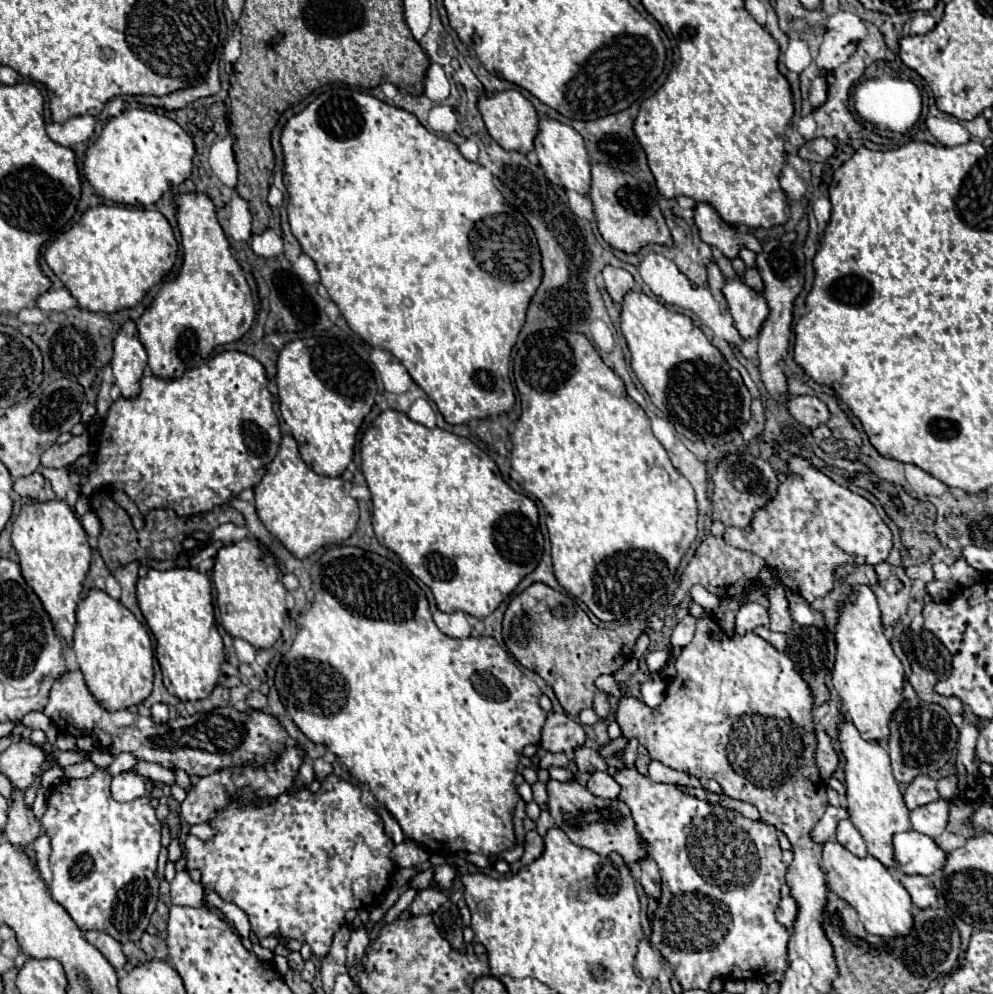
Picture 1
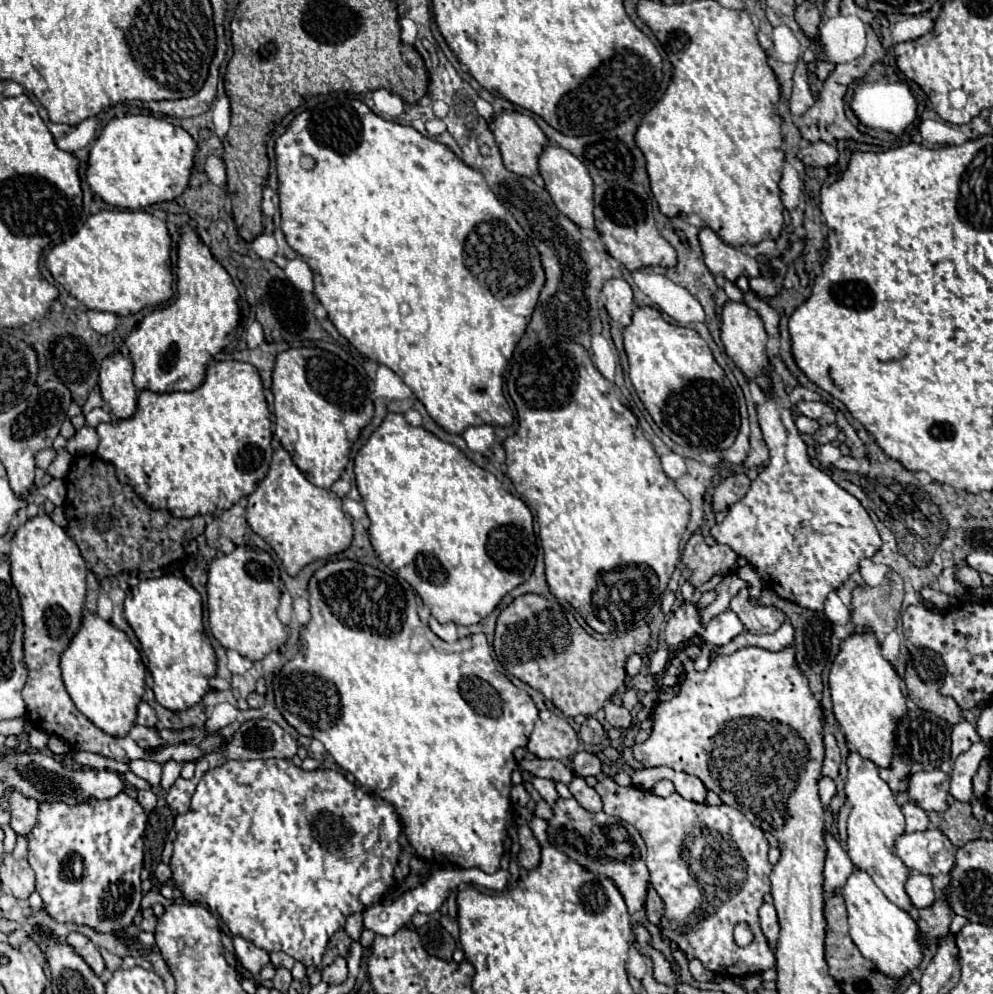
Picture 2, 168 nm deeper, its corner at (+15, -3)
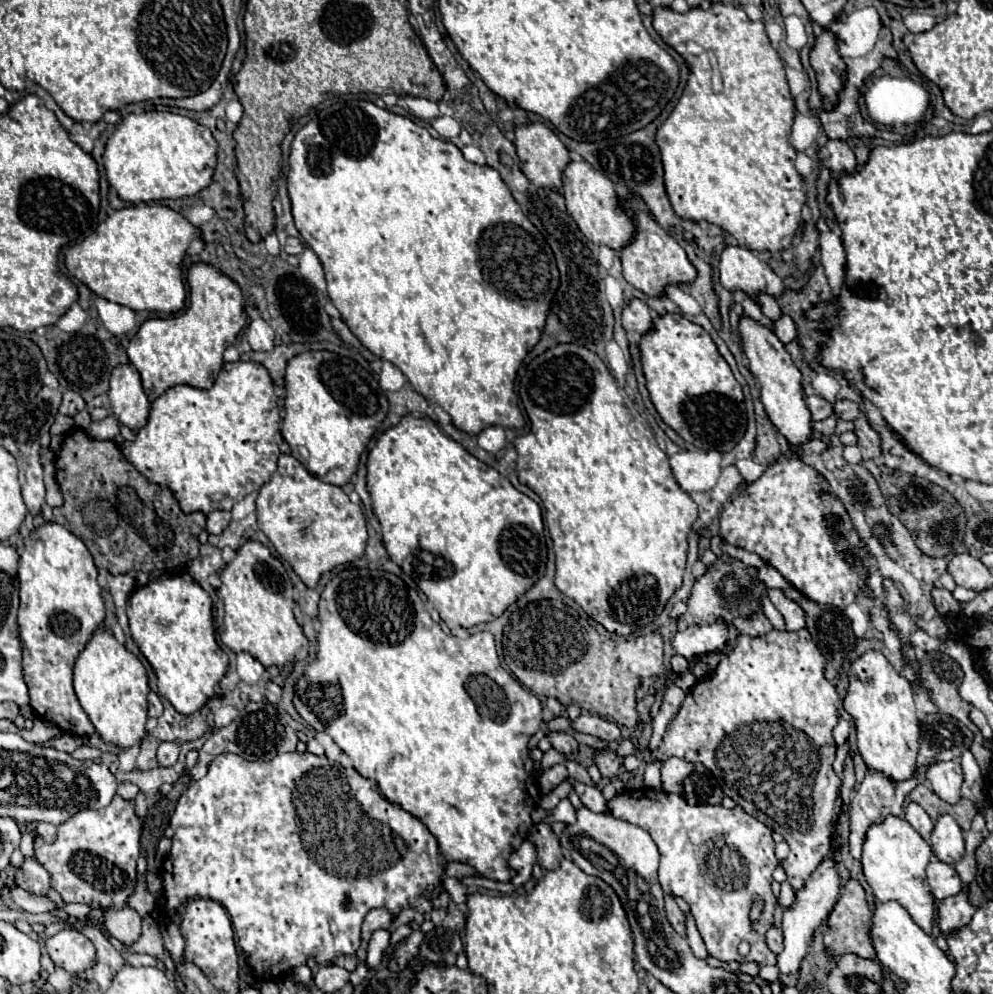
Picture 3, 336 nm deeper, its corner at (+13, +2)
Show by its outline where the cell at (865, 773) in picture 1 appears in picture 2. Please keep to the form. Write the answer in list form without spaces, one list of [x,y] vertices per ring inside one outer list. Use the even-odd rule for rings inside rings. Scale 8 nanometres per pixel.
[[[850,750],[846,758],[846,768],[848,778],[844,794],[846,802],[852,806],[848,816],[848,840],[846,840],[850,860],[854,862],[856,868],[866,870],[872,876],[876,886],[886,894],[890,902],[894,902],[902,910],[910,910],[912,904],[904,892],[908,870],[894,850],[894,840],[900,834],[904,834],[904,816],[900,812],[900,806],[896,804],[896,798],[888,788],[888,784],[878,776],[878,766],[872,760],[860,758],[856,750]]]

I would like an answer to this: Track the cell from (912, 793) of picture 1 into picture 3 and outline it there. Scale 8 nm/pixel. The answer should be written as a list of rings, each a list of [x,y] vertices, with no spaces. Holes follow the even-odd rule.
[[[958,759],[934,763],[928,769],[926,779],[928,779],[932,791],[936,791],[944,801],[948,801],[948,803],[960,801],[960,787],[964,781],[964,773],[962,773]]]

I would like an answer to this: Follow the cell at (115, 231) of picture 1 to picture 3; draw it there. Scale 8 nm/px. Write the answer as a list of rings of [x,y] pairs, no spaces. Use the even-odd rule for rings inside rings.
[[[148,203],[130,205],[114,211],[92,235],[70,247],[66,267],[76,279],[108,301],[134,311],[176,313],[186,305],[182,261],[188,245],[196,237],[200,237],[200,229],[170,207]]]

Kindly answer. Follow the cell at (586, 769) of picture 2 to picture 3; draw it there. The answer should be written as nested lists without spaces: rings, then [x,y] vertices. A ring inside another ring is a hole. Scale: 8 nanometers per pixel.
[[[596,751],[594,761],[596,761],[602,777],[612,779],[620,771],[620,759],[618,759],[618,755],[614,751]]]

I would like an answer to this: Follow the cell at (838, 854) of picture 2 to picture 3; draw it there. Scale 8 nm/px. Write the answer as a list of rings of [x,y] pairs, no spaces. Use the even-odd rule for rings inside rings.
[[[826,857],[820,863],[820,867],[814,873],[810,873],[810,877],[806,879],[806,885],[802,885],[802,889],[796,891],[796,899],[790,905],[790,909],[784,911],[784,919],[782,919],[784,951],[778,955],[778,967],[784,975],[796,975],[800,971],[800,965],[810,951],[814,931],[822,925],[822,921],[826,921],[828,913],[832,911],[838,899],[838,891],[840,891],[840,879],[836,871],[836,863],[832,861],[832,857]]]

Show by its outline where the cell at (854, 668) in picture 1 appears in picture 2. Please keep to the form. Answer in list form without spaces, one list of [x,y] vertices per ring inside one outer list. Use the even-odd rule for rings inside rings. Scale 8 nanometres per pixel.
[[[872,630],[850,634],[842,640],[840,650],[828,674],[832,712],[846,736],[862,758],[884,768],[890,764],[894,748],[894,728],[906,714],[906,700],[900,690],[900,676],[888,660],[882,658],[880,646]]]

